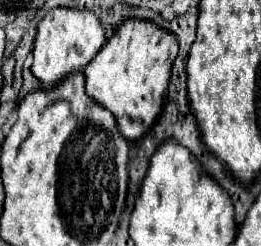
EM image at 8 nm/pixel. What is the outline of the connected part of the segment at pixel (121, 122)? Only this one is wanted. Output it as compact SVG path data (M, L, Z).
M126 20L84 68L88 96L114 114L118 130L126 140L140 140L162 112L176 54L178 40L174 34L150 22Z

